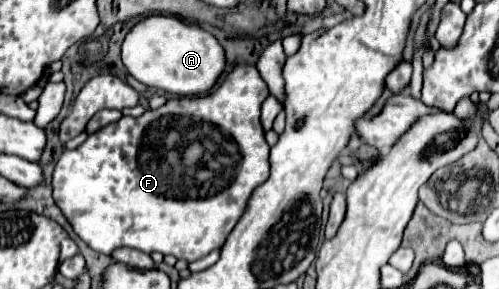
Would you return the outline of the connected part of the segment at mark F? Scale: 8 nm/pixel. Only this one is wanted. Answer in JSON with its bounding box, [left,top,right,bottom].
[52,64,270,262]

